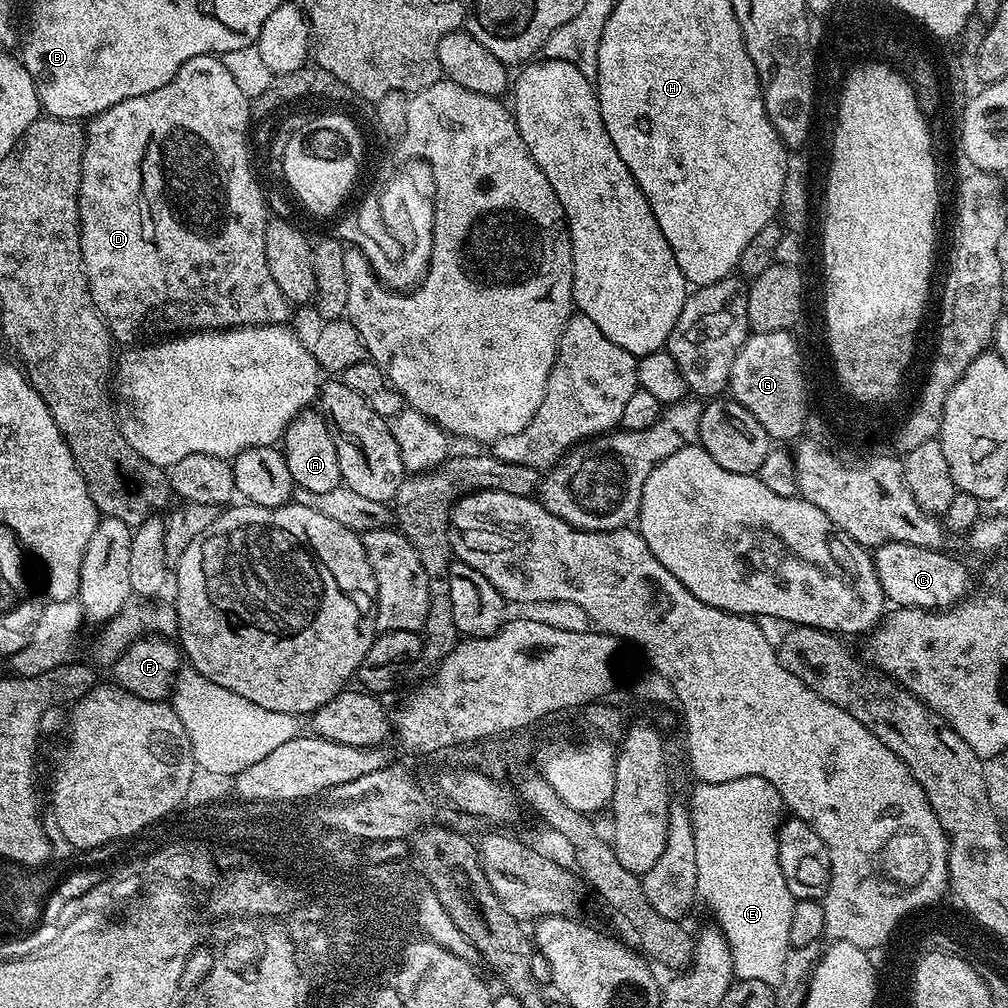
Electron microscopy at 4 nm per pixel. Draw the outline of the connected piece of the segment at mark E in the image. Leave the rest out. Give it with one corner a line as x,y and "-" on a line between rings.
757,776
734,778
730,782
714,782
713,784
697,783
695,787
696,789
692,792
692,800
689,799
687,805
694,826
694,858
698,858
697,897
708,903
708,908
712,911
713,918
716,919
713,920
715,927
720,929
730,946
730,954
734,958
734,970
736,971
735,979
766,982
773,986
779,985
779,980
784,976
784,959
787,958
788,951
790,951
790,918
794,903
790,894
790,886
786,886
786,882
780,879
782,866
778,866
778,838
776,834
786,812
784,800
778,794
778,790
774,790
774,786
770,786
770,782
766,782
766,778
758,778

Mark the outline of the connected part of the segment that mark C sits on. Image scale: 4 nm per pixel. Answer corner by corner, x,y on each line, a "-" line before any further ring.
886,542
875,549
871,558
885,597
901,608
943,610
959,604
970,592
968,568
962,561
946,553
944,550
923,548
906,542

